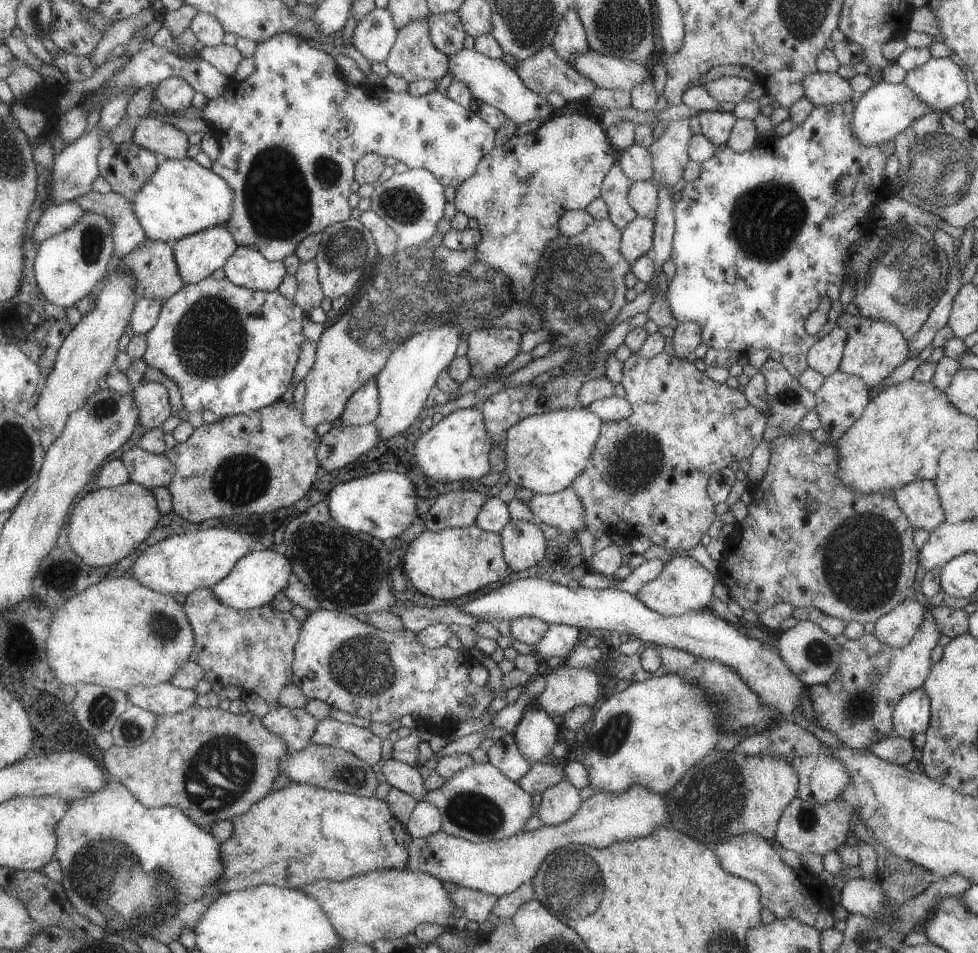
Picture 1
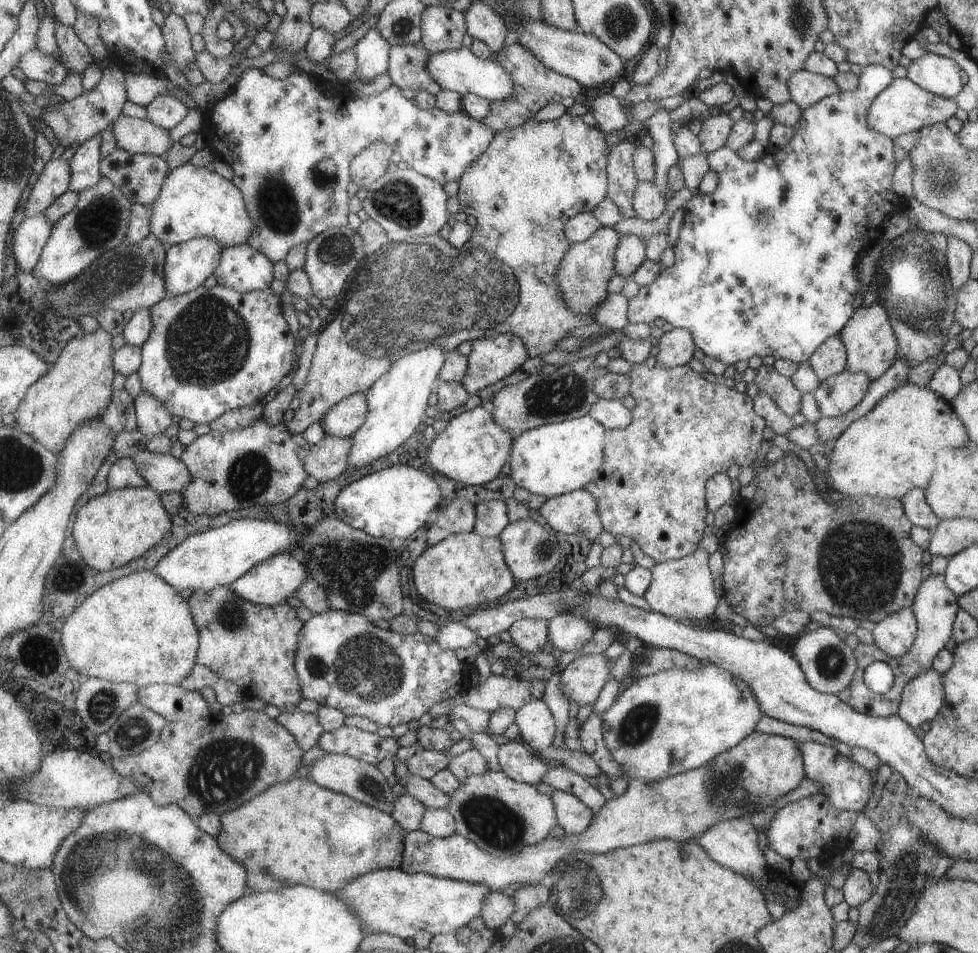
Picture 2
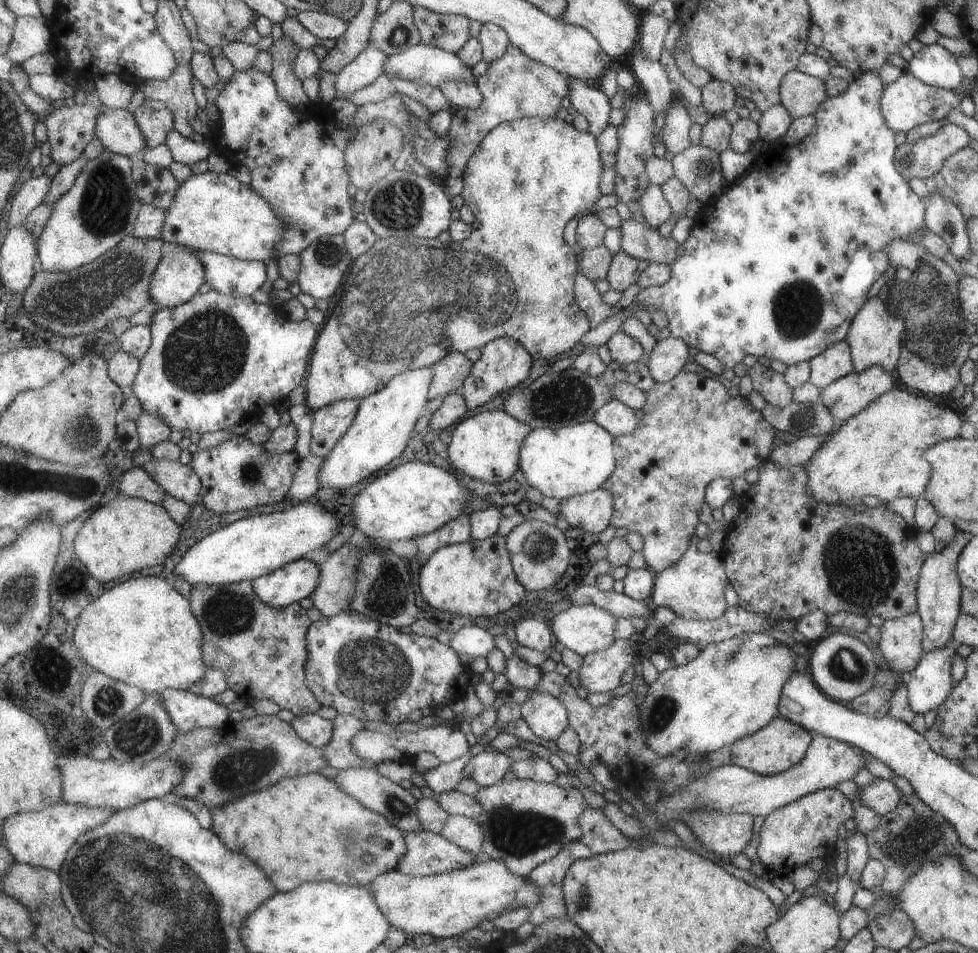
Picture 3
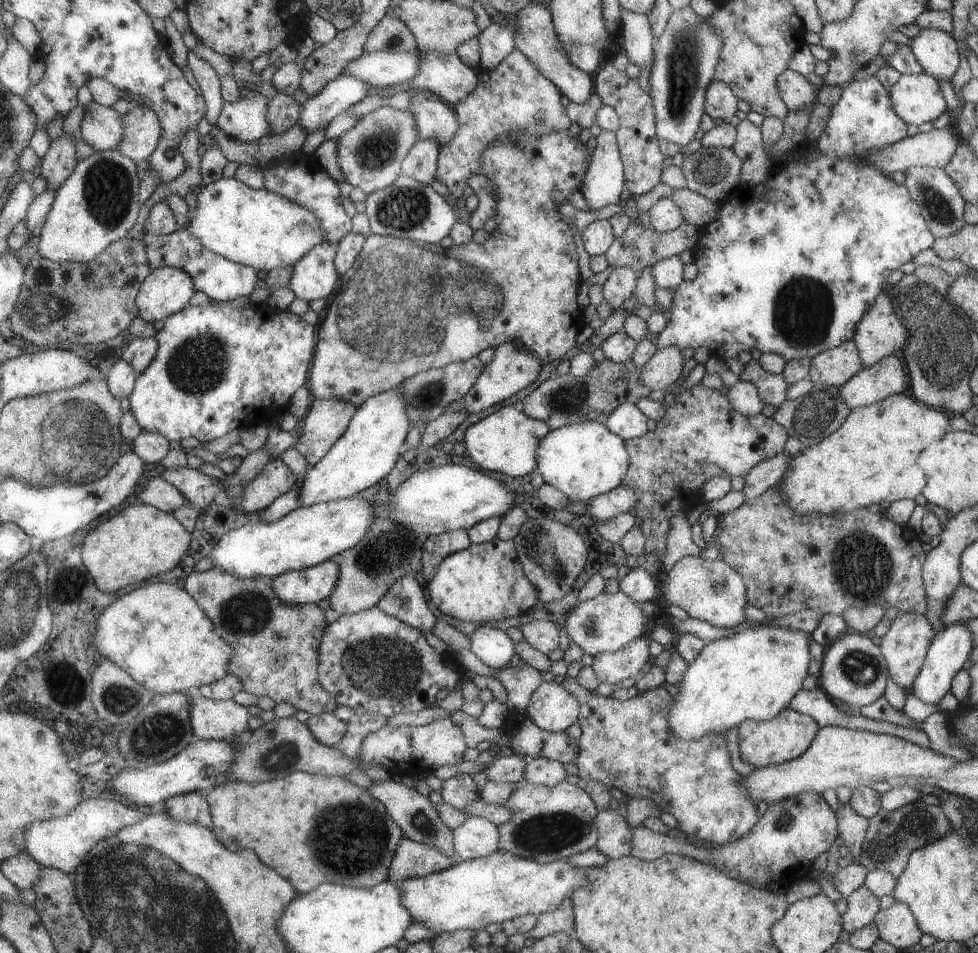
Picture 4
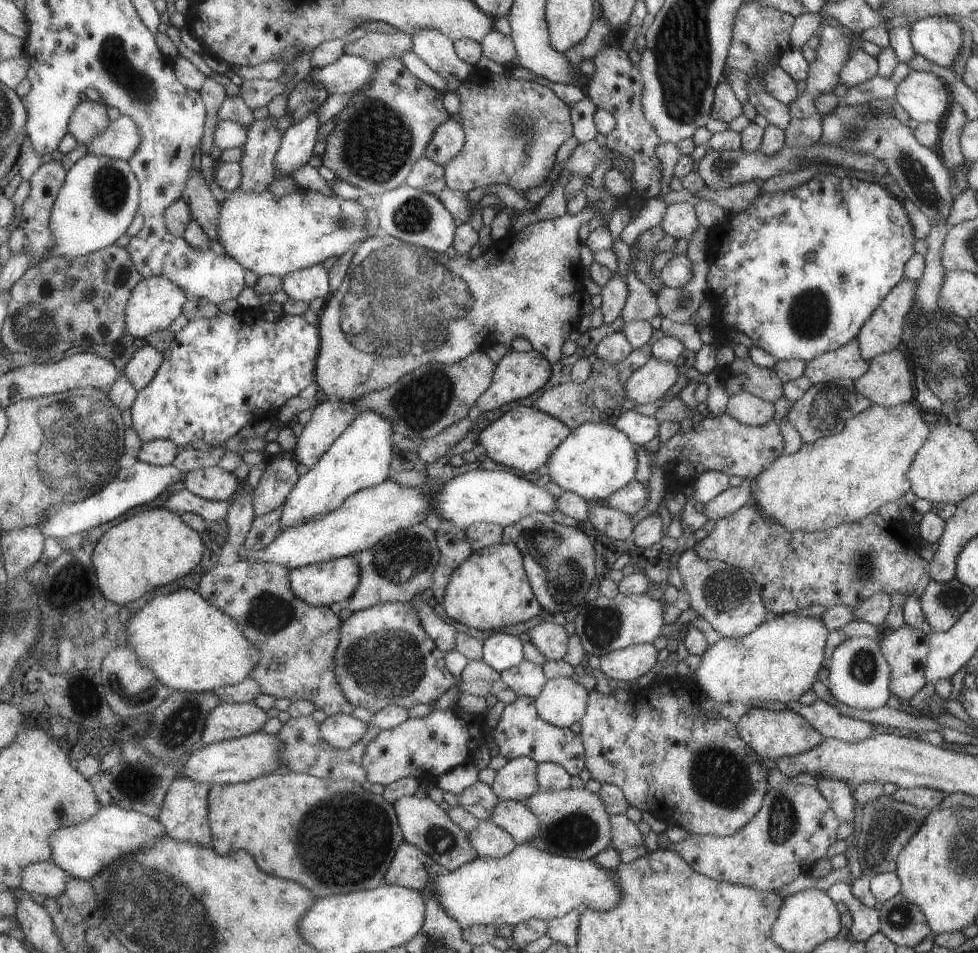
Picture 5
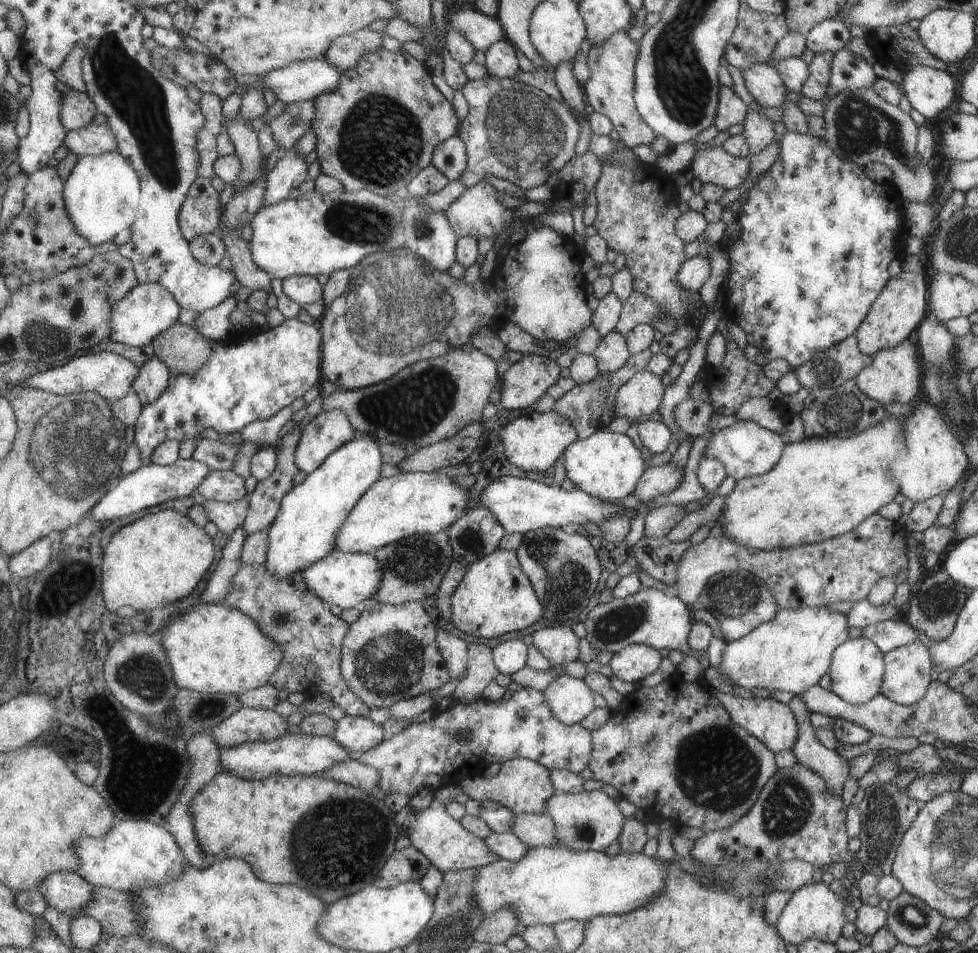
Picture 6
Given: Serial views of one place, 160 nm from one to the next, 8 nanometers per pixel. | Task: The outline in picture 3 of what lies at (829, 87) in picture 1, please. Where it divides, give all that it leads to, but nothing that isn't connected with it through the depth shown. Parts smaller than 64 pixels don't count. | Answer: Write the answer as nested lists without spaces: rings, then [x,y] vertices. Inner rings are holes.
[[[795,69],[782,76],[779,90],[781,103],[792,119],[812,115],[827,98],[823,80]]]

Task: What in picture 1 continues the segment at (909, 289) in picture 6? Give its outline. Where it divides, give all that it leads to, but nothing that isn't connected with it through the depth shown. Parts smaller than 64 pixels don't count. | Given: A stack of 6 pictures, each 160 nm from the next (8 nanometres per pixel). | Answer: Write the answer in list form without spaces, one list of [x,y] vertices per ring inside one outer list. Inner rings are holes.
[[[843,313],[838,316],[837,326],[847,332],[845,350],[842,351],[841,366],[838,370],[860,377],[869,388],[881,383],[909,357],[909,342],[894,324],[865,318],[859,314]]]

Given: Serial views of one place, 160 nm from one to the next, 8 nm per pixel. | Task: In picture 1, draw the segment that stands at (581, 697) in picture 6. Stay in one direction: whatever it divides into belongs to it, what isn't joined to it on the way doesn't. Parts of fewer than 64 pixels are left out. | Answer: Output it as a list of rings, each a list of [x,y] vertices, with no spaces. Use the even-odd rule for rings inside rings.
[[[537,706],[527,707],[519,722],[514,726],[512,735],[517,742],[519,752],[533,763],[549,760],[550,750],[560,740],[560,722],[550,717]]]

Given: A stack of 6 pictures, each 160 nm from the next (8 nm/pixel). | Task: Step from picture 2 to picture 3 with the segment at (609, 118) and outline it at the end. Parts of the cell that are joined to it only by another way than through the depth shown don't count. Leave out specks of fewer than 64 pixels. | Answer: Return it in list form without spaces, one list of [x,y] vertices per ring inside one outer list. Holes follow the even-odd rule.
[[[573,77],[565,78],[570,82],[570,105],[586,118],[588,132],[597,138],[603,127],[608,125],[609,111],[612,109],[607,96],[585,81]]]

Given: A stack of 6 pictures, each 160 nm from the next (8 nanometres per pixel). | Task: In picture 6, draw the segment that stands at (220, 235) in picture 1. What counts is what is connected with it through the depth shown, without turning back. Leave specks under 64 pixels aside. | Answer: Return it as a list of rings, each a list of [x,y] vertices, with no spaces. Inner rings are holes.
[[[160,283],[139,284],[118,304],[115,304],[113,330],[109,339],[113,340],[113,343],[121,343],[128,347],[153,344],[160,335],[163,335],[163,332],[169,331],[178,324],[182,310],[175,296]]]

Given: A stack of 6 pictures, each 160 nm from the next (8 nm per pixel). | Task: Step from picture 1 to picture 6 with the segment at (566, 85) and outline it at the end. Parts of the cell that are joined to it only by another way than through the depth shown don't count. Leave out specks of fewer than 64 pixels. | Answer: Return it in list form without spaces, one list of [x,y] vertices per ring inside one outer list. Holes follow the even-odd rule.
[[[485,74],[479,80],[466,80],[462,89],[469,105],[469,113],[461,123],[459,136],[465,142],[466,171],[459,180],[463,186],[471,187],[484,177],[493,176],[509,181],[523,190],[532,189],[555,170],[560,170],[573,156],[573,144],[579,136],[579,124],[573,120],[569,110],[553,100],[540,89],[522,84],[516,78],[498,78]]]

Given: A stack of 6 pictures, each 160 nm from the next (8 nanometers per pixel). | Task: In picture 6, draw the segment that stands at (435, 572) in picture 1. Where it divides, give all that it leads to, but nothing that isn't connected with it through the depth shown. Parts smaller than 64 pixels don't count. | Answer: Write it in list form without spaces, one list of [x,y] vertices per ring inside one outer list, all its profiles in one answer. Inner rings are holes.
[[[497,548],[475,560],[463,576],[452,597],[452,622],[475,638],[495,638],[507,632],[523,630],[542,618],[542,606],[522,572],[515,551]]]

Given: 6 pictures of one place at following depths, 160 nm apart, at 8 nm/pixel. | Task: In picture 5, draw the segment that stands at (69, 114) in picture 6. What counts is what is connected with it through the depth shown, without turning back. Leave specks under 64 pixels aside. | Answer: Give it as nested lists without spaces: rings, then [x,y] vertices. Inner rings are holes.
[[[89,100],[81,101],[75,108],[68,124],[68,132],[71,132],[80,143],[88,144],[94,138],[106,130],[112,123],[109,120],[109,110],[103,102]]]

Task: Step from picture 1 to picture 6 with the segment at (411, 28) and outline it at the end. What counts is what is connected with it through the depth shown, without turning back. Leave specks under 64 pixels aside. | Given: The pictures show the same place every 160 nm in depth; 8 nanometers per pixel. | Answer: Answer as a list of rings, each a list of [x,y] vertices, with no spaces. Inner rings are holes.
[[[459,133],[435,150],[433,165],[450,180],[459,181],[463,177],[466,171],[466,148]]]

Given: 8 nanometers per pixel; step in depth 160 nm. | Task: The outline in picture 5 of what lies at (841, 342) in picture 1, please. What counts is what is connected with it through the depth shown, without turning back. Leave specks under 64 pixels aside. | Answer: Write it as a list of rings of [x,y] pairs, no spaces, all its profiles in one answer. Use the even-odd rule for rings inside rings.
[[[853,338],[849,343],[832,351],[824,352],[813,360],[806,362],[805,375],[813,383],[829,383],[835,378],[851,378],[852,381],[865,374],[869,362],[863,360],[858,340]]]

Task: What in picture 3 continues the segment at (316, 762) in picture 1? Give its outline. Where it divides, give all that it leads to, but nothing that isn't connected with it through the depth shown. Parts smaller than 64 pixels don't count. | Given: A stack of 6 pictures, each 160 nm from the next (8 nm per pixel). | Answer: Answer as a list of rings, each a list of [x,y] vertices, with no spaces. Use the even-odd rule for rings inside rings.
[[[351,767],[340,771],[334,779],[347,794],[358,798],[367,808],[383,814],[391,821],[391,824],[405,832],[424,830],[422,820],[418,815],[418,800],[415,799],[415,796],[401,784],[382,776],[376,768]]]

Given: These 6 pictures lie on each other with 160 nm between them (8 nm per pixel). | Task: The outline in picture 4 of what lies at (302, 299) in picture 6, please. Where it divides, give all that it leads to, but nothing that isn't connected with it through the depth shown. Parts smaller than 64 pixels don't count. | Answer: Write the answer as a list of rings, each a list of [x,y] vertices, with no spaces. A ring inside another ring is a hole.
[[[325,240],[294,266],[290,287],[298,298],[325,299],[335,292],[340,275],[335,264],[337,255],[336,244]]]

